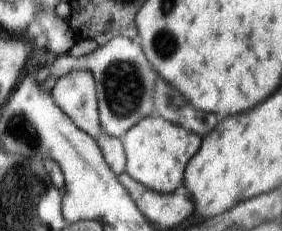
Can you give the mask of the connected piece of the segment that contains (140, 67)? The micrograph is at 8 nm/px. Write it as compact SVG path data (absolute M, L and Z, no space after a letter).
M115 37L105 46L98 49L88 57L75 58L62 54L52 57L47 65L49 76L61 78L72 70L89 70L96 81L96 103L99 107L100 125L104 133L121 140L124 134L137 122L146 116L155 114L152 90L157 73L145 59L141 47L133 40L125 37Z

